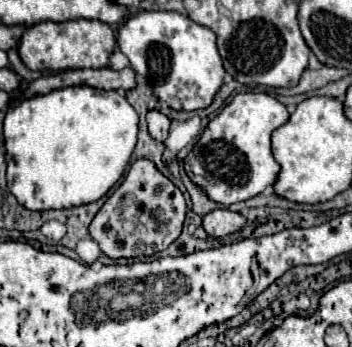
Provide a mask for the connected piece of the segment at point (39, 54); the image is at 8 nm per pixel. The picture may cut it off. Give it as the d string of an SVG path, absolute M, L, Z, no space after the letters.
M98 20L74 22L40 22L24 30L18 54L30 70L78 70L78 68L106 68L108 56L114 50L114 32L108 24Z

